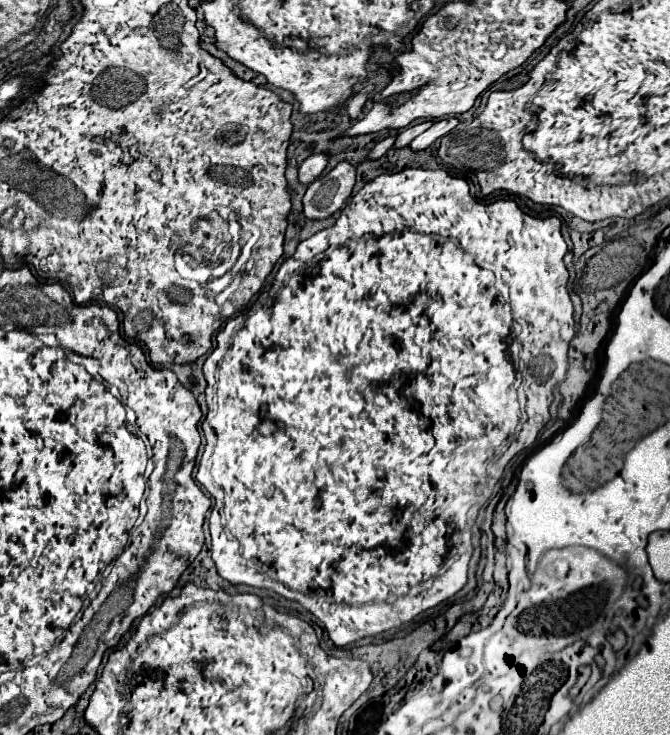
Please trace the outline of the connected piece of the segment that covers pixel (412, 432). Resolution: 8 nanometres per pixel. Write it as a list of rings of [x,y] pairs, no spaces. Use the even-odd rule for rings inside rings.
[[[408,168],[398,174],[382,174],[372,182],[364,184],[364,188],[356,196],[352,196],[348,204],[340,210],[334,226],[320,230],[312,238],[298,244],[296,252],[280,264],[270,288],[260,292],[256,302],[252,302],[246,310],[228,320],[226,326],[217,333],[216,348],[206,358],[202,368],[208,388],[212,386],[214,396],[210,396],[210,400],[206,396],[206,404],[210,410],[204,420],[206,428],[202,428],[206,436],[206,446],[198,464],[196,480],[215,499],[210,514],[210,552],[212,560],[218,566],[218,574],[224,580],[228,580],[230,584],[268,588],[288,600],[300,602],[324,624],[336,646],[350,646],[360,638],[402,626],[414,616],[438,606],[440,602],[462,590],[462,586],[466,584],[466,570],[472,546],[466,540],[458,540],[458,534],[472,534],[462,530],[471,529],[474,525],[478,511],[491,498],[494,487],[503,477],[506,464],[512,460],[512,456],[522,448],[528,448],[536,440],[538,432],[546,426],[546,422],[550,420],[548,408],[554,400],[552,390],[566,378],[566,352],[570,348],[570,340],[576,336],[576,326],[572,318],[572,300],[566,288],[568,268],[564,264],[564,254],[568,252],[568,248],[560,234],[560,226],[562,224],[556,216],[540,220],[524,214],[514,200],[496,200],[492,204],[482,204],[470,194],[468,182],[464,178],[454,178],[446,170]],[[522,345],[524,351],[544,360],[530,360],[530,364],[526,364],[526,368],[518,372],[518,364],[522,360]],[[288,396],[292,410],[288,410],[284,406],[286,400],[282,400]]]

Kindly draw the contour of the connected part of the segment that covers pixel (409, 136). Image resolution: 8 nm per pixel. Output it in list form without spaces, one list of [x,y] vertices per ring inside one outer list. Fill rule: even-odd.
[[[420,122],[420,124],[412,124],[410,128],[404,128],[394,142],[394,148],[406,148],[418,134],[422,134],[424,130],[428,130],[432,126],[432,122]]]

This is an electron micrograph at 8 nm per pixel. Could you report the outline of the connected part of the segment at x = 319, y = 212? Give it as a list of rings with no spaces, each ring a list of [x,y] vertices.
[[[340,162],[326,176],[316,178],[302,196],[302,214],[308,220],[330,218],[350,198],[356,170],[348,162]]]

